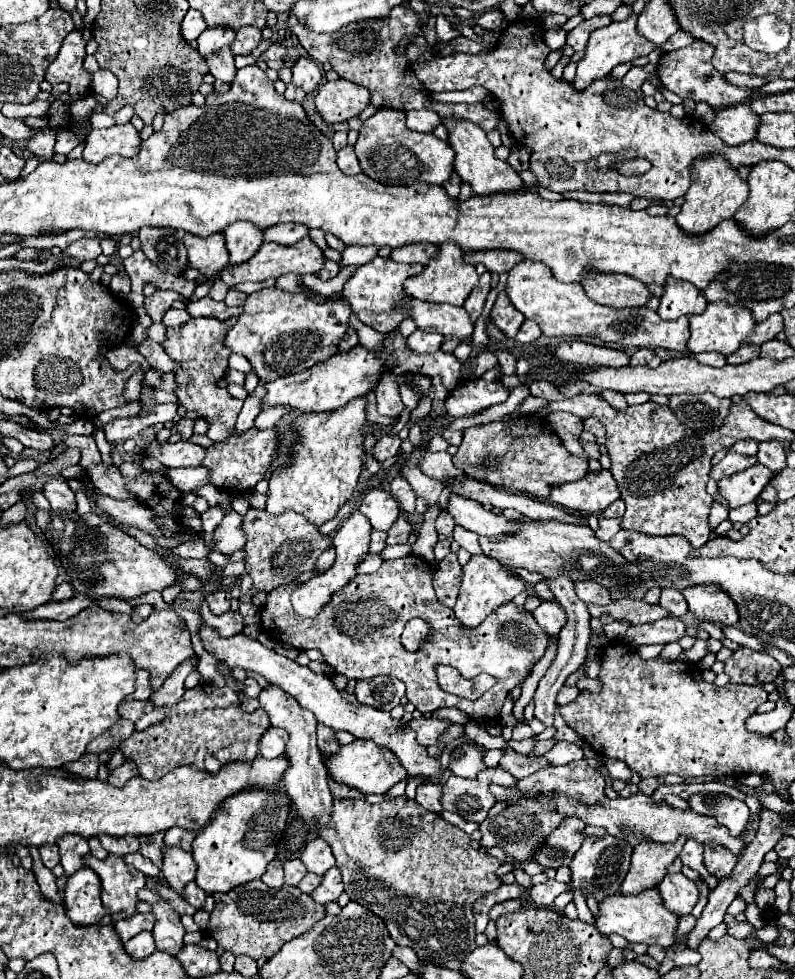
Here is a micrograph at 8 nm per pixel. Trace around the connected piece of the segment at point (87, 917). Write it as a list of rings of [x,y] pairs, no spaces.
[[[81,867],[69,877],[65,887],[63,907],[67,917],[75,925],[95,925],[105,915],[107,909],[101,903],[101,879],[89,867]]]

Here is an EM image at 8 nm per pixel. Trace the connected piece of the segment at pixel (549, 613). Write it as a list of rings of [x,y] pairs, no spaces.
[[[541,601],[541,605],[533,611],[533,617],[549,635],[559,635],[563,623],[567,621],[563,609],[555,601]]]

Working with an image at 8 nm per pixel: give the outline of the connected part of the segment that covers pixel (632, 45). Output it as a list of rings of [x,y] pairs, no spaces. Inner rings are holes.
[[[629,15],[625,21],[619,21],[619,23],[611,23],[603,29],[597,29],[591,33],[589,37],[589,43],[587,43],[587,51],[585,51],[585,57],[579,61],[579,67],[577,67],[577,75],[575,75],[575,89],[585,89],[591,85],[591,81],[595,79],[603,79],[605,75],[611,73],[611,69],[619,63],[625,63],[625,61],[633,61],[641,55],[649,55],[651,51],[655,49],[655,45],[647,39],[643,39],[643,35],[637,33],[637,15]]]

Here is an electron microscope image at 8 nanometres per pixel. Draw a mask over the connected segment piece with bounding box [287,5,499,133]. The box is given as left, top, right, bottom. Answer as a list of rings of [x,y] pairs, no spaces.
[[[399,5],[391,9],[391,15],[387,19],[369,19],[363,23],[351,23],[351,27],[343,27],[343,31],[335,31],[335,35],[323,35],[323,33],[313,33],[307,27],[295,19],[295,15],[289,15],[289,29],[297,35],[299,43],[303,49],[309,53],[309,57],[317,63],[331,63],[333,69],[339,73],[339,77],[353,81],[357,85],[363,85],[371,91],[371,103],[375,107],[391,107],[391,109],[401,109],[401,111],[411,111],[411,109],[433,109],[441,117],[461,117],[467,121],[477,123],[485,133],[495,131],[499,123],[499,115],[495,119],[495,113],[483,103],[473,103],[473,105],[449,105],[449,103],[433,103],[429,97],[429,91],[419,83],[415,73],[411,71],[409,61],[405,59],[405,53],[395,53],[397,43],[405,35],[421,33],[419,19],[415,11],[411,11],[405,5]]]

